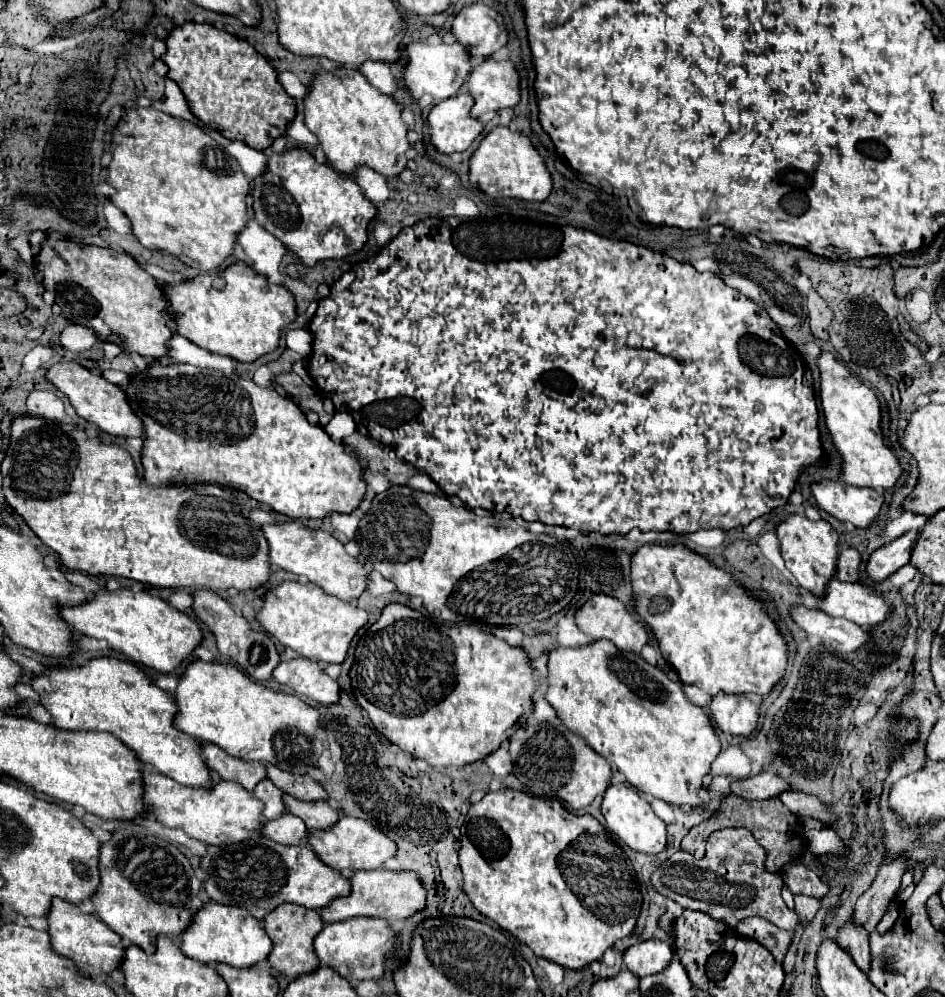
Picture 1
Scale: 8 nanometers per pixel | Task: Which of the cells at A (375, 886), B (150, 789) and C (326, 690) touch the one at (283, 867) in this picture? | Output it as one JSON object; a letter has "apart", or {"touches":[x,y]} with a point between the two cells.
{"A":{"touches":[342,896]},"B":{"touches":[233,843]},"C":"apart"}

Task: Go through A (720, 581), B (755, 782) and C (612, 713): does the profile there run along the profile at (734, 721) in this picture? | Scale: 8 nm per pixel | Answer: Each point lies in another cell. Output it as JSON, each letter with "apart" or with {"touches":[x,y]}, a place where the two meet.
{"A":{"touches":[728,693]},"B":"apart","C":{"touches":[710,716]}}

